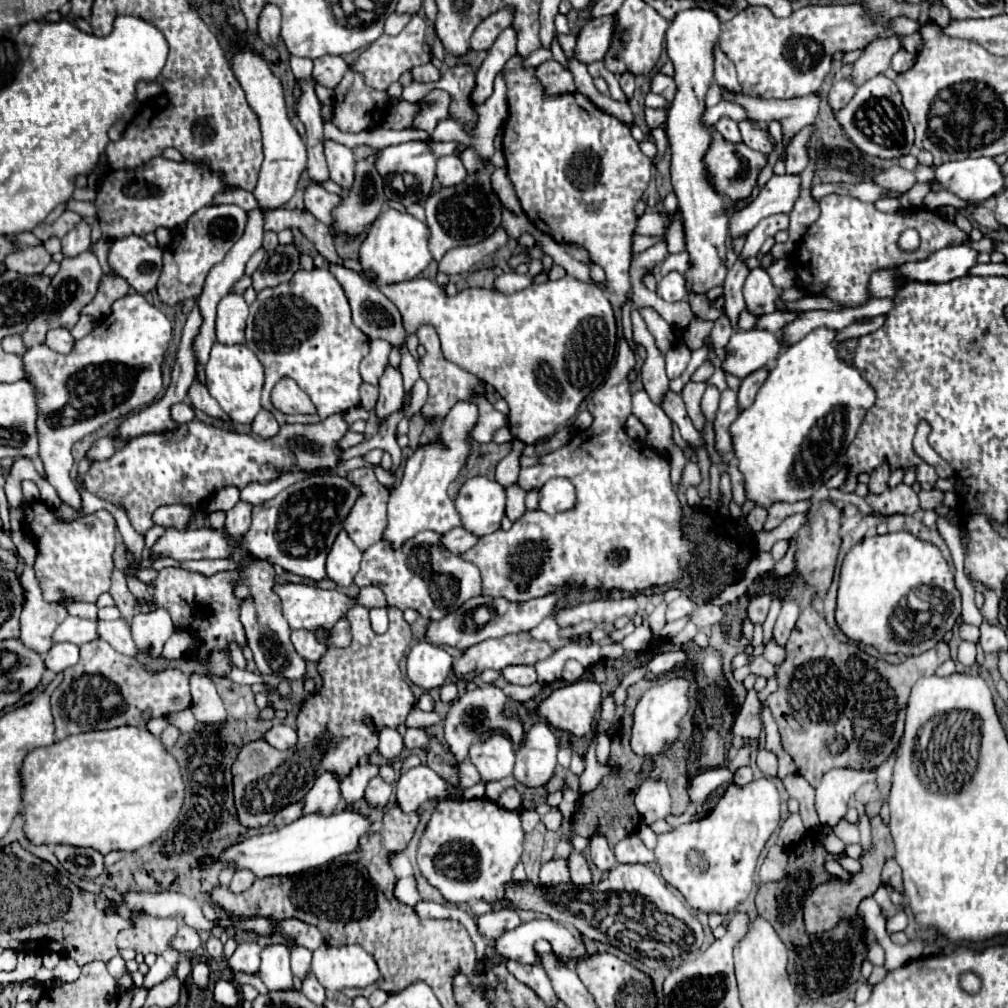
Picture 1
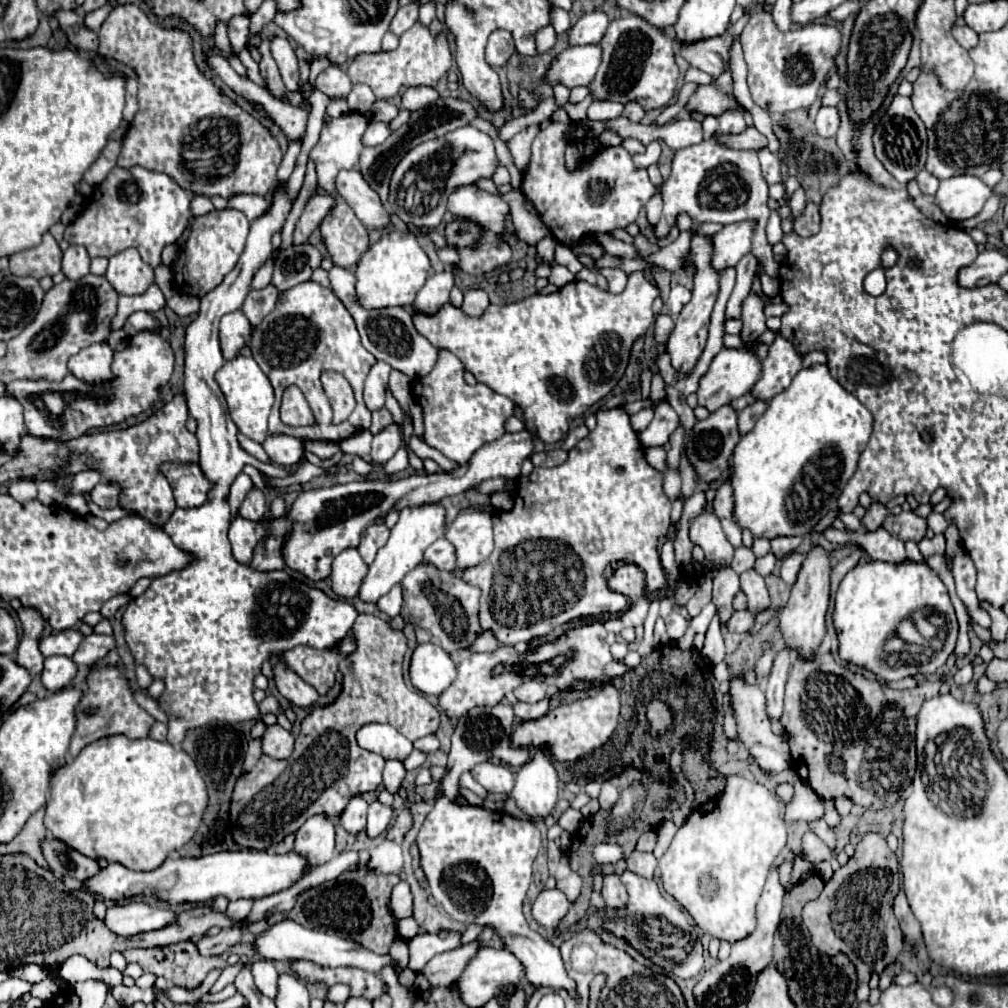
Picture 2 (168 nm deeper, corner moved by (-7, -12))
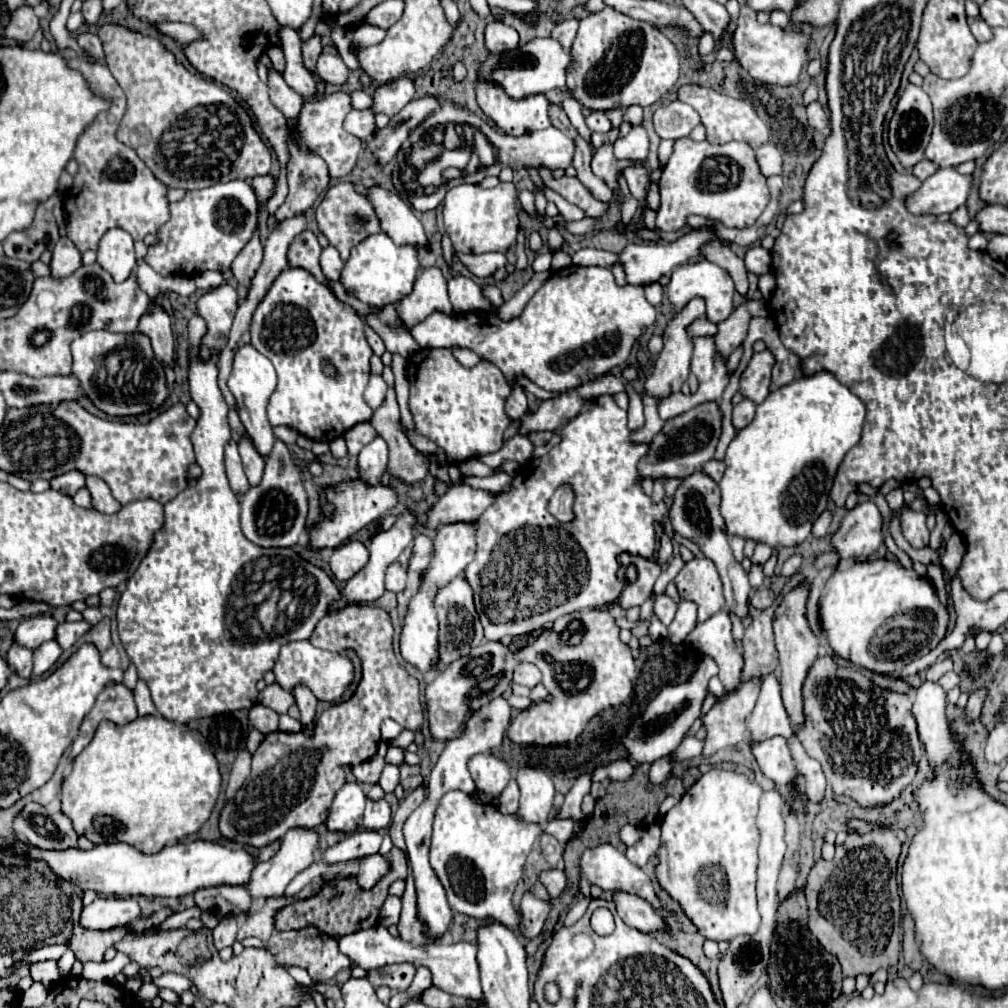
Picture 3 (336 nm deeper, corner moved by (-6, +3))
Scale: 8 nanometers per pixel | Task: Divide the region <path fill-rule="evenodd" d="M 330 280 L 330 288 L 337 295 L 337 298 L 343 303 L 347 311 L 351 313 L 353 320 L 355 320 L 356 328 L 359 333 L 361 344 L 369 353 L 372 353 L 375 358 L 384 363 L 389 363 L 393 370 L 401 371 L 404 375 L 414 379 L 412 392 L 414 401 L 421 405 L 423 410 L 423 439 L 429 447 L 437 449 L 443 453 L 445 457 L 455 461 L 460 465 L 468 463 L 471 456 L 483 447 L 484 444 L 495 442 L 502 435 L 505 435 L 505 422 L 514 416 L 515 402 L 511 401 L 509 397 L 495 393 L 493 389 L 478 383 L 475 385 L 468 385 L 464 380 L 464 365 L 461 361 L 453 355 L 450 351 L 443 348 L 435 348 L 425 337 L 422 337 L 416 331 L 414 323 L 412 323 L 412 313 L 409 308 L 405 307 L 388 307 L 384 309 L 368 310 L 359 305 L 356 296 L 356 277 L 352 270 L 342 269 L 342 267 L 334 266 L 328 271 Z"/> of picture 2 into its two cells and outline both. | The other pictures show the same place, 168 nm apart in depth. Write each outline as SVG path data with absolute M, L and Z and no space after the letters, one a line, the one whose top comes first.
M334 266L328 271L330 288L343 303L347 311L355 320L361 344L375 358L389 363L393 370L401 371L414 380L431 373L439 358L439 349L433 347L425 337L416 331L412 323L412 313L405 307L388 307L384 309L368 310L359 305L356 296L356 277L352 270Z
M443 348L439 349L439 358L431 373L413 381L412 392L414 401L423 410L425 443L460 465L468 463L484 444L505 435L505 422L514 416L515 402L483 383L468 385L464 380L463 363Z

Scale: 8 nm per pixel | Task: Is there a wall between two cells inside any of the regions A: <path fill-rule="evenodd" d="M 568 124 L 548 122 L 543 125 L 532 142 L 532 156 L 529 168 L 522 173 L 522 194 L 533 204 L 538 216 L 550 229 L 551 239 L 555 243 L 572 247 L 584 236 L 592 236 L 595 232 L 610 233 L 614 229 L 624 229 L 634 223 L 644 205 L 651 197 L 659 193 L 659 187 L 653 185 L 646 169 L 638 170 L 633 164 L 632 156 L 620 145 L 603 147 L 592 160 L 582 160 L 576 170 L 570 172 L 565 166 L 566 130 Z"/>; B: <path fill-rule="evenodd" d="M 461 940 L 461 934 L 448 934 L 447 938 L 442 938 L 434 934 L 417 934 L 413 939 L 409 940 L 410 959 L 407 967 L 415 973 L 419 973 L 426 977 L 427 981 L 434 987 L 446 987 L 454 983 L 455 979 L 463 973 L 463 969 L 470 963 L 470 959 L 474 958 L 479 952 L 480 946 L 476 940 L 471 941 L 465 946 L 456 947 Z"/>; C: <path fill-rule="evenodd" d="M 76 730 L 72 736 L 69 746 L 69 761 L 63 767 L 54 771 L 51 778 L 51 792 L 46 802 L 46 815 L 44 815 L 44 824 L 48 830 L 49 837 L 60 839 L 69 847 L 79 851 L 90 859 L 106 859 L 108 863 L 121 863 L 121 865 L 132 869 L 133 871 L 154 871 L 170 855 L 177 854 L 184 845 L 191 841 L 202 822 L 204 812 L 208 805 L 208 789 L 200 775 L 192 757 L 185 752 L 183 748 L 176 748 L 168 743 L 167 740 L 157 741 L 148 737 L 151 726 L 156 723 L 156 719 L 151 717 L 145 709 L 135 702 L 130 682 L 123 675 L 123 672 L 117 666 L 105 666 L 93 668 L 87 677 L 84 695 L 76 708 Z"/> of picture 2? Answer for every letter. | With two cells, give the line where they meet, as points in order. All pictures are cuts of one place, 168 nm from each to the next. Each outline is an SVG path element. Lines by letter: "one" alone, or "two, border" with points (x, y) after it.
A: one
B: two, border (456, 947), (435, 954), (418, 972)
C: two, border (147, 737), (129, 738), (120, 733), (102, 736), (87, 744), (74, 757), (69, 759)

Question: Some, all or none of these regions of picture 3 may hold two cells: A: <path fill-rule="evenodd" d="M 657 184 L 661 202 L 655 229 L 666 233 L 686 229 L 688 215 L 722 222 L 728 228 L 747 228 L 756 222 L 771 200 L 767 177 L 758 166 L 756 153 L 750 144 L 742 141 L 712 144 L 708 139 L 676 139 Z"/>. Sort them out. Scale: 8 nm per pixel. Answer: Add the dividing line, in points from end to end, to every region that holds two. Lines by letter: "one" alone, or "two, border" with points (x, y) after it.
A: one

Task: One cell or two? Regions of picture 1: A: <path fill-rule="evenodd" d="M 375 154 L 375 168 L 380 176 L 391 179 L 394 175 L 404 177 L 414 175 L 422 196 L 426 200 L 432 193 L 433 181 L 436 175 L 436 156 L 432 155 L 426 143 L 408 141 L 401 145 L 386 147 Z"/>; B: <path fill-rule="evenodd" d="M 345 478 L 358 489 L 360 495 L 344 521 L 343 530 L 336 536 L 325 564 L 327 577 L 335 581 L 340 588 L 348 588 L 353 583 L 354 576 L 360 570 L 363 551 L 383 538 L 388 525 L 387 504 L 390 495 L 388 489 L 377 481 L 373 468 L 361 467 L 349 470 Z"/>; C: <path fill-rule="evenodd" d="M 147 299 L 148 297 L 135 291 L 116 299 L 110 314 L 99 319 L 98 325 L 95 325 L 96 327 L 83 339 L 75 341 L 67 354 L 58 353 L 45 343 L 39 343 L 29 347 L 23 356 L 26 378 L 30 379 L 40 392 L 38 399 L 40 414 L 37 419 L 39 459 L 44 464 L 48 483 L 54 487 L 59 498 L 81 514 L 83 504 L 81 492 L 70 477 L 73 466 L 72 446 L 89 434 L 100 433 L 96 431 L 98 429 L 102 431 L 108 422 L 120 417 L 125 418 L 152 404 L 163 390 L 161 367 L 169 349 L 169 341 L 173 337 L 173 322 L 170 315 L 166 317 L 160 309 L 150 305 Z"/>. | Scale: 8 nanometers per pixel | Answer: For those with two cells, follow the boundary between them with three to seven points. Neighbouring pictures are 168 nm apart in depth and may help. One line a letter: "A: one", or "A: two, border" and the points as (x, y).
A: one
B: two, border (343, 530), (352, 541), (362, 552)
C: one

